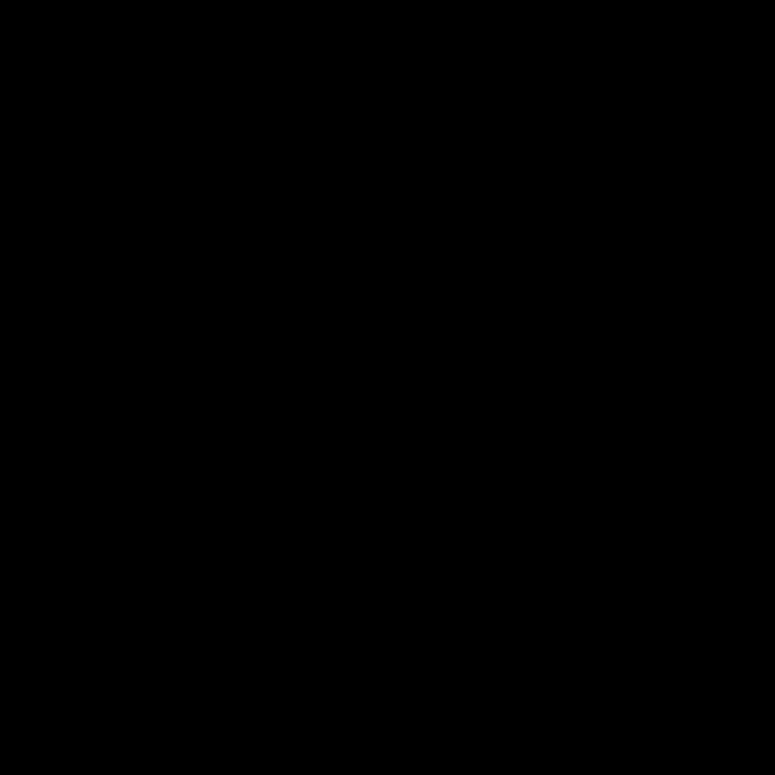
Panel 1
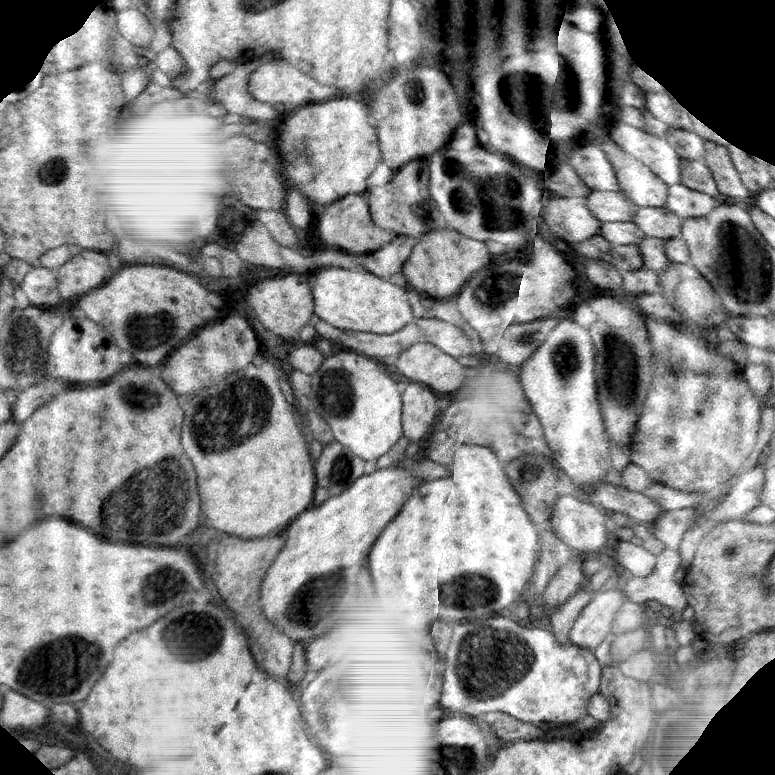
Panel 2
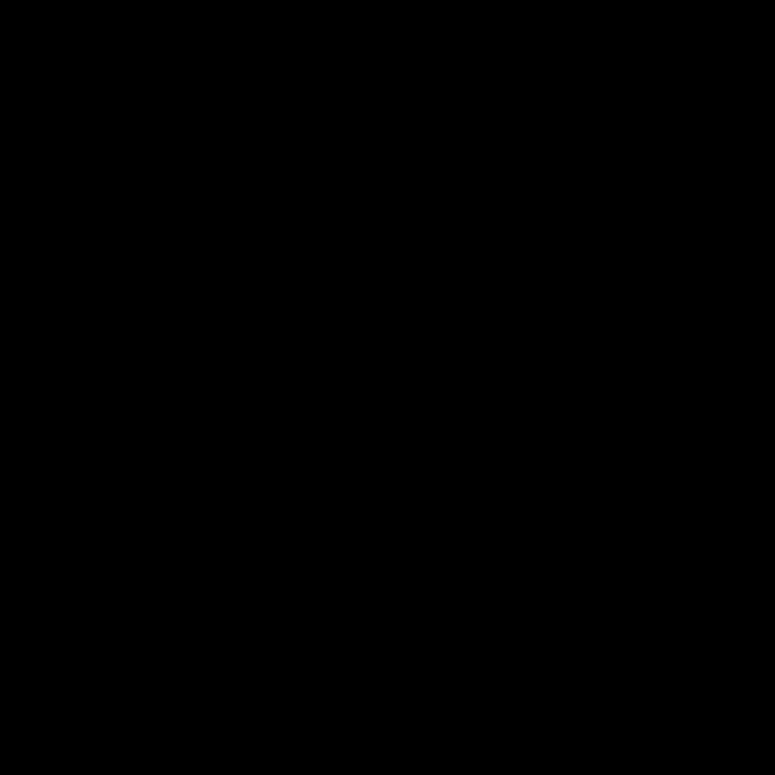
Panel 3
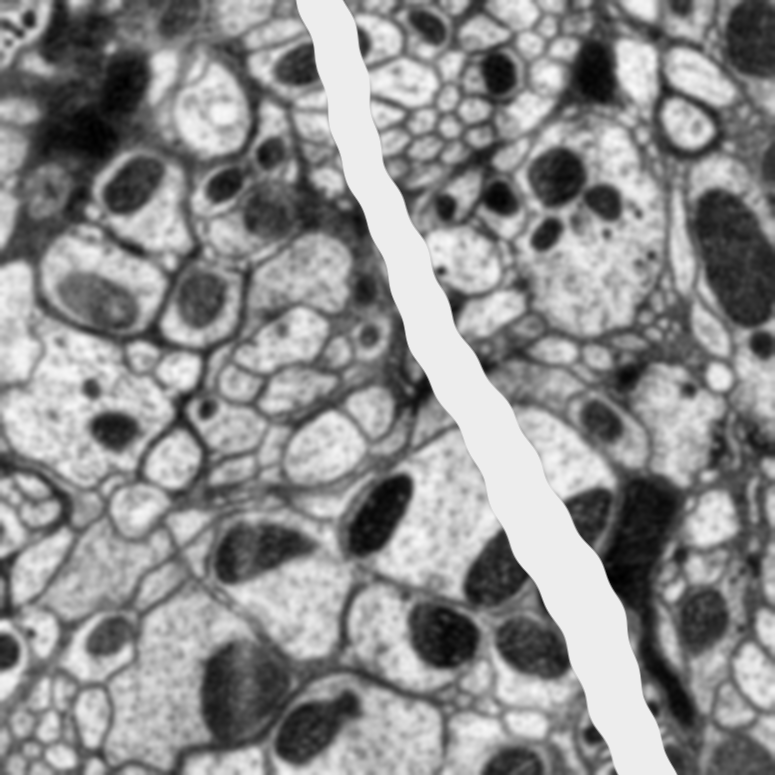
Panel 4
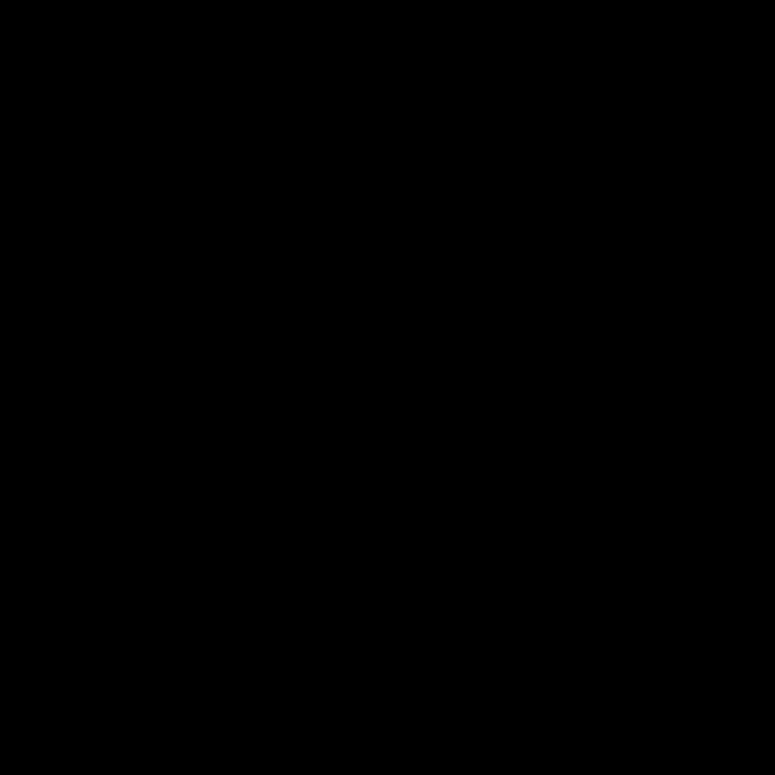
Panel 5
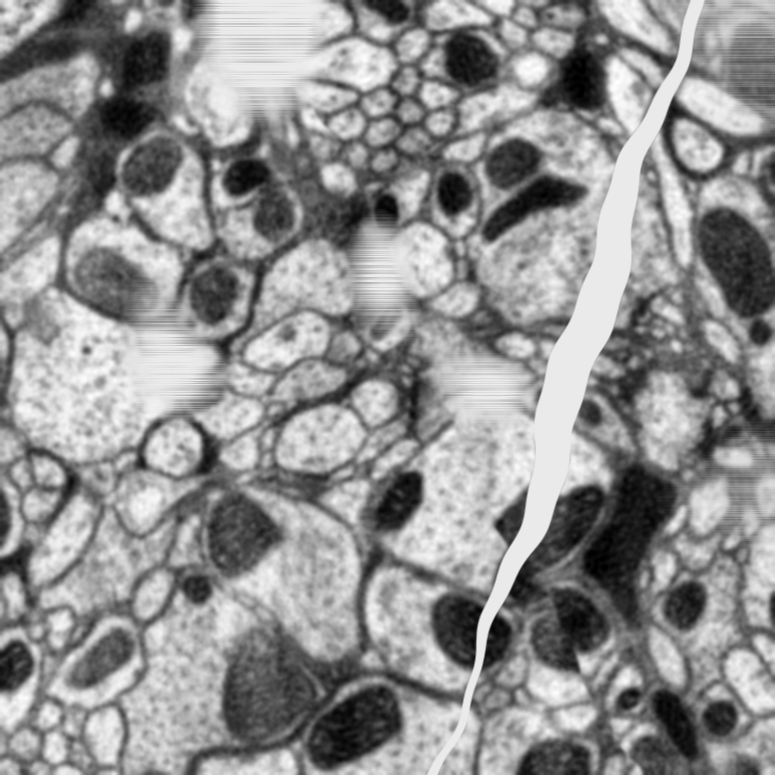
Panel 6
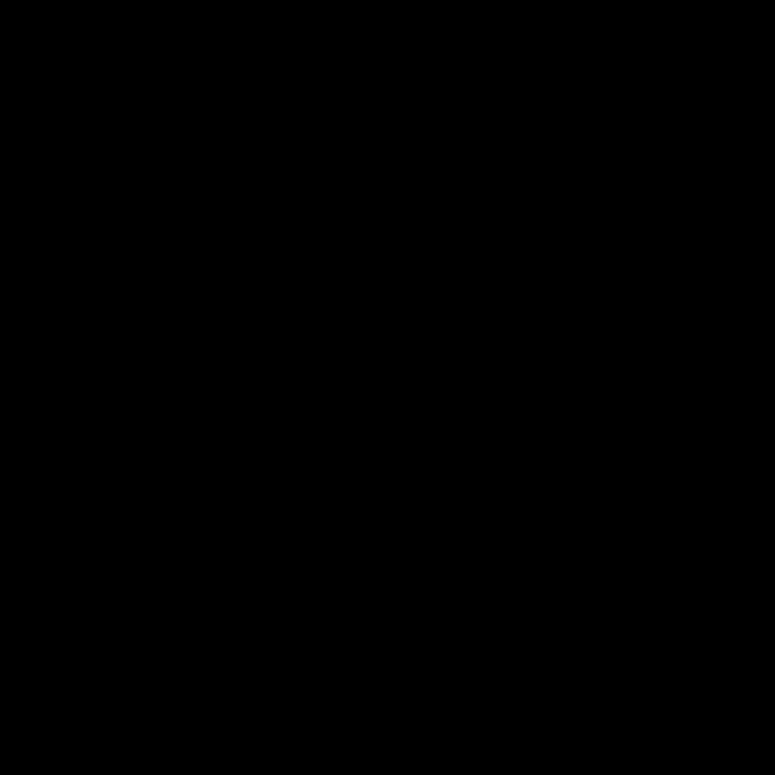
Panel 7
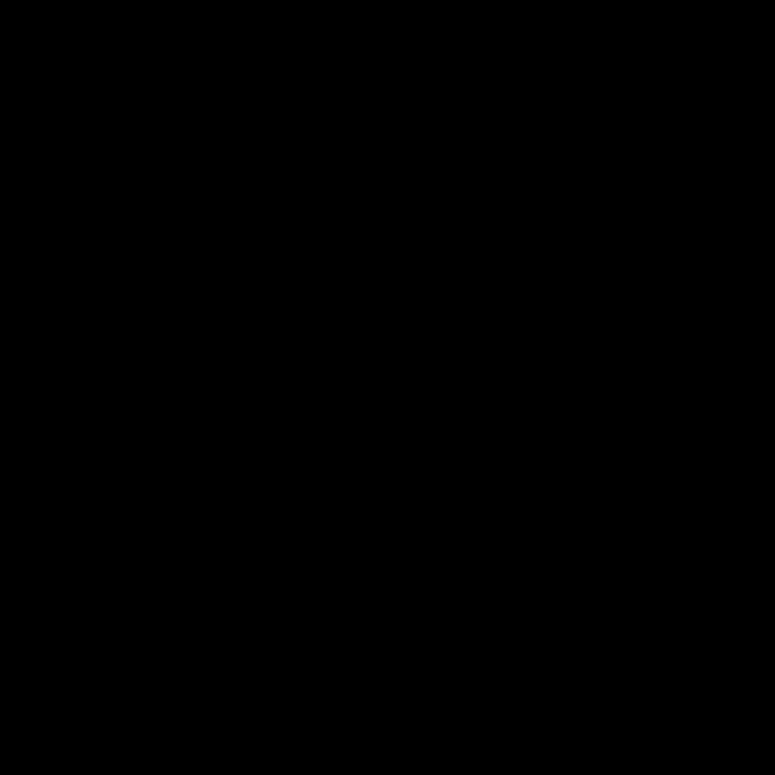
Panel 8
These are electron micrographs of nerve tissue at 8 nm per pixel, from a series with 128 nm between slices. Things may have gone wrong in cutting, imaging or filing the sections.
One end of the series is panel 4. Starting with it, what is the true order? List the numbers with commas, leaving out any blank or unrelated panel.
4, 6, 2

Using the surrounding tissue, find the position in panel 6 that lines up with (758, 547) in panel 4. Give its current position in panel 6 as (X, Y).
(741, 551)

